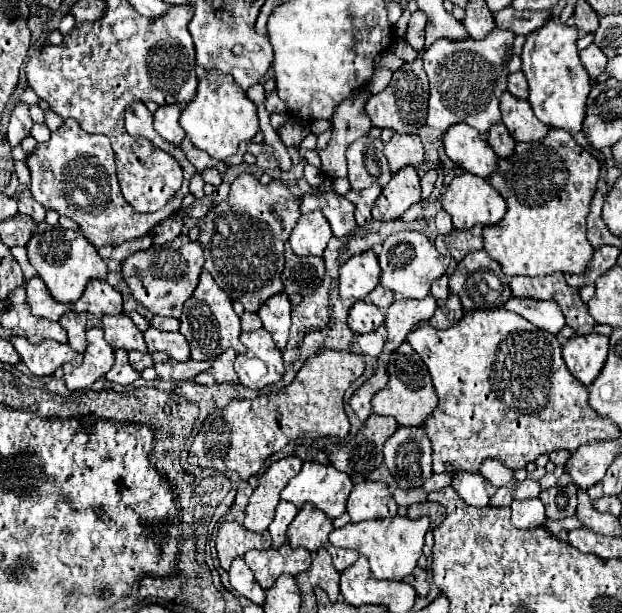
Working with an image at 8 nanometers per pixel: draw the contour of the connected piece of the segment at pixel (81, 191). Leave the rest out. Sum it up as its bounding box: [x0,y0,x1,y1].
[26,102,196,246]

